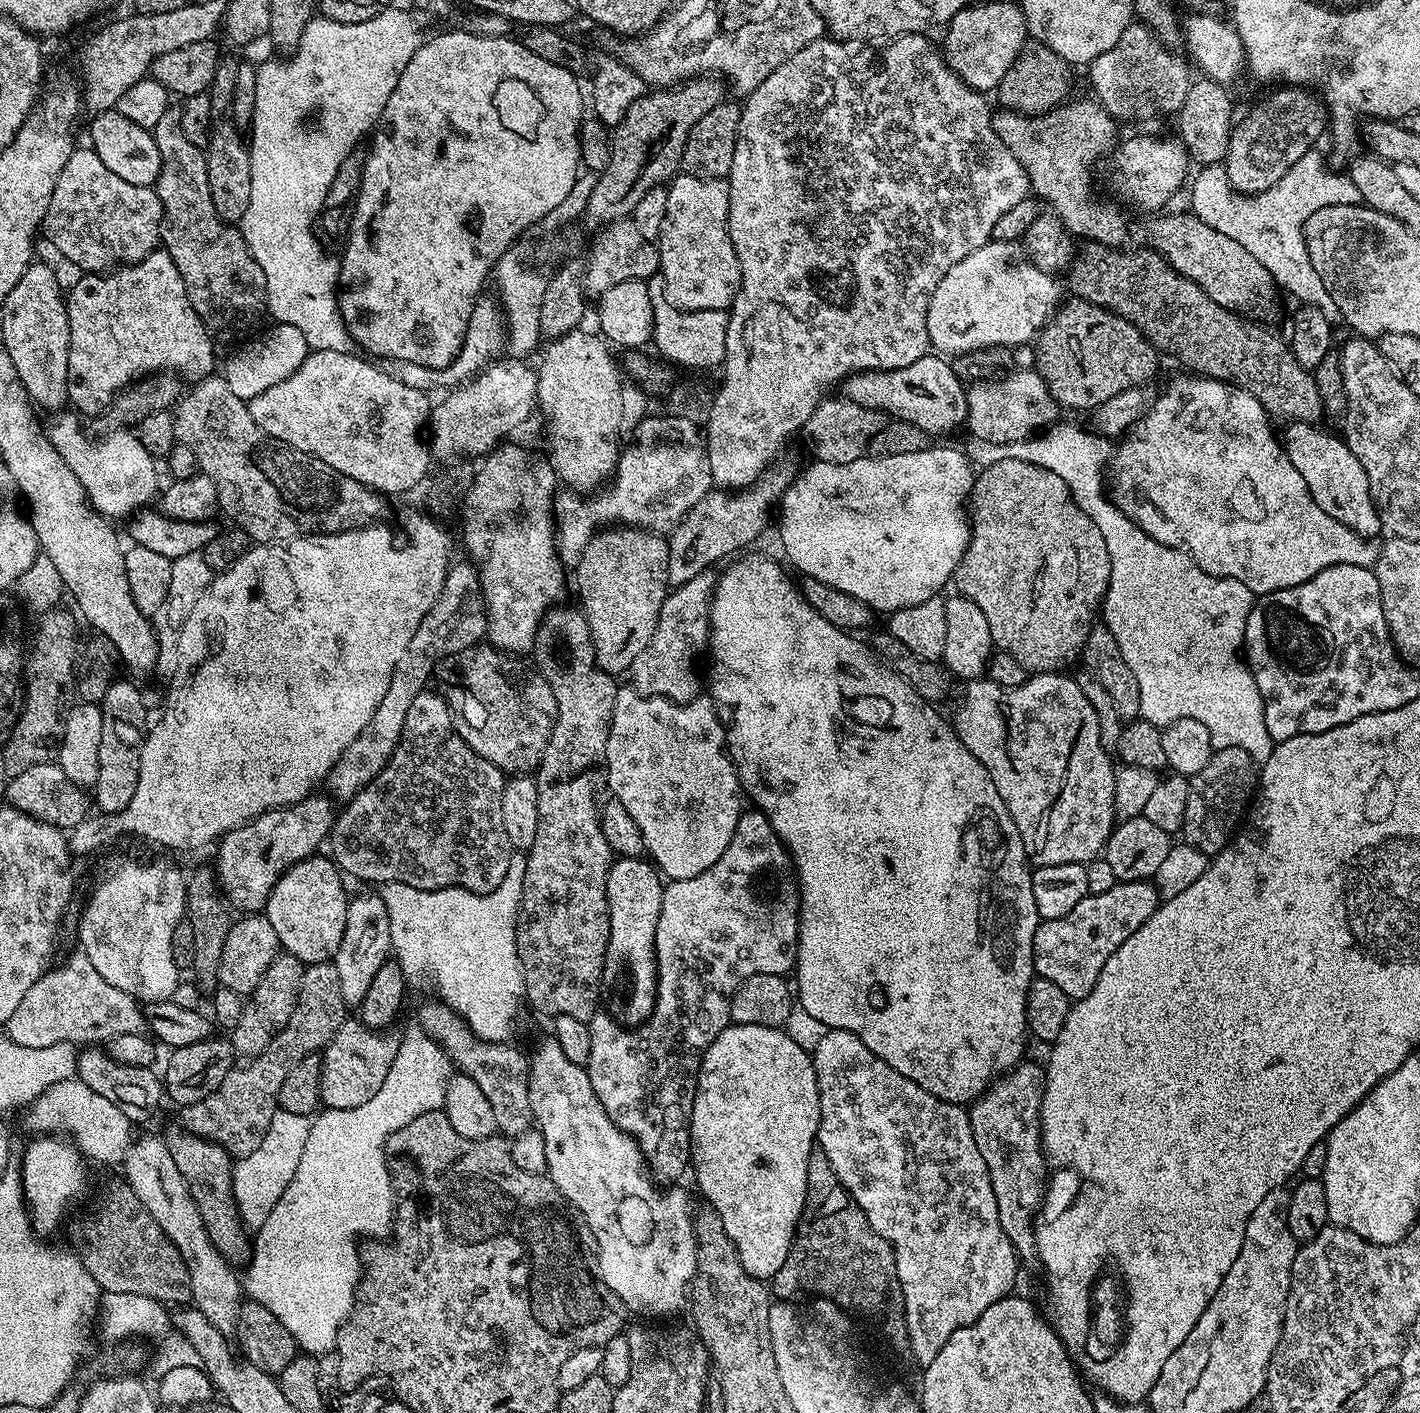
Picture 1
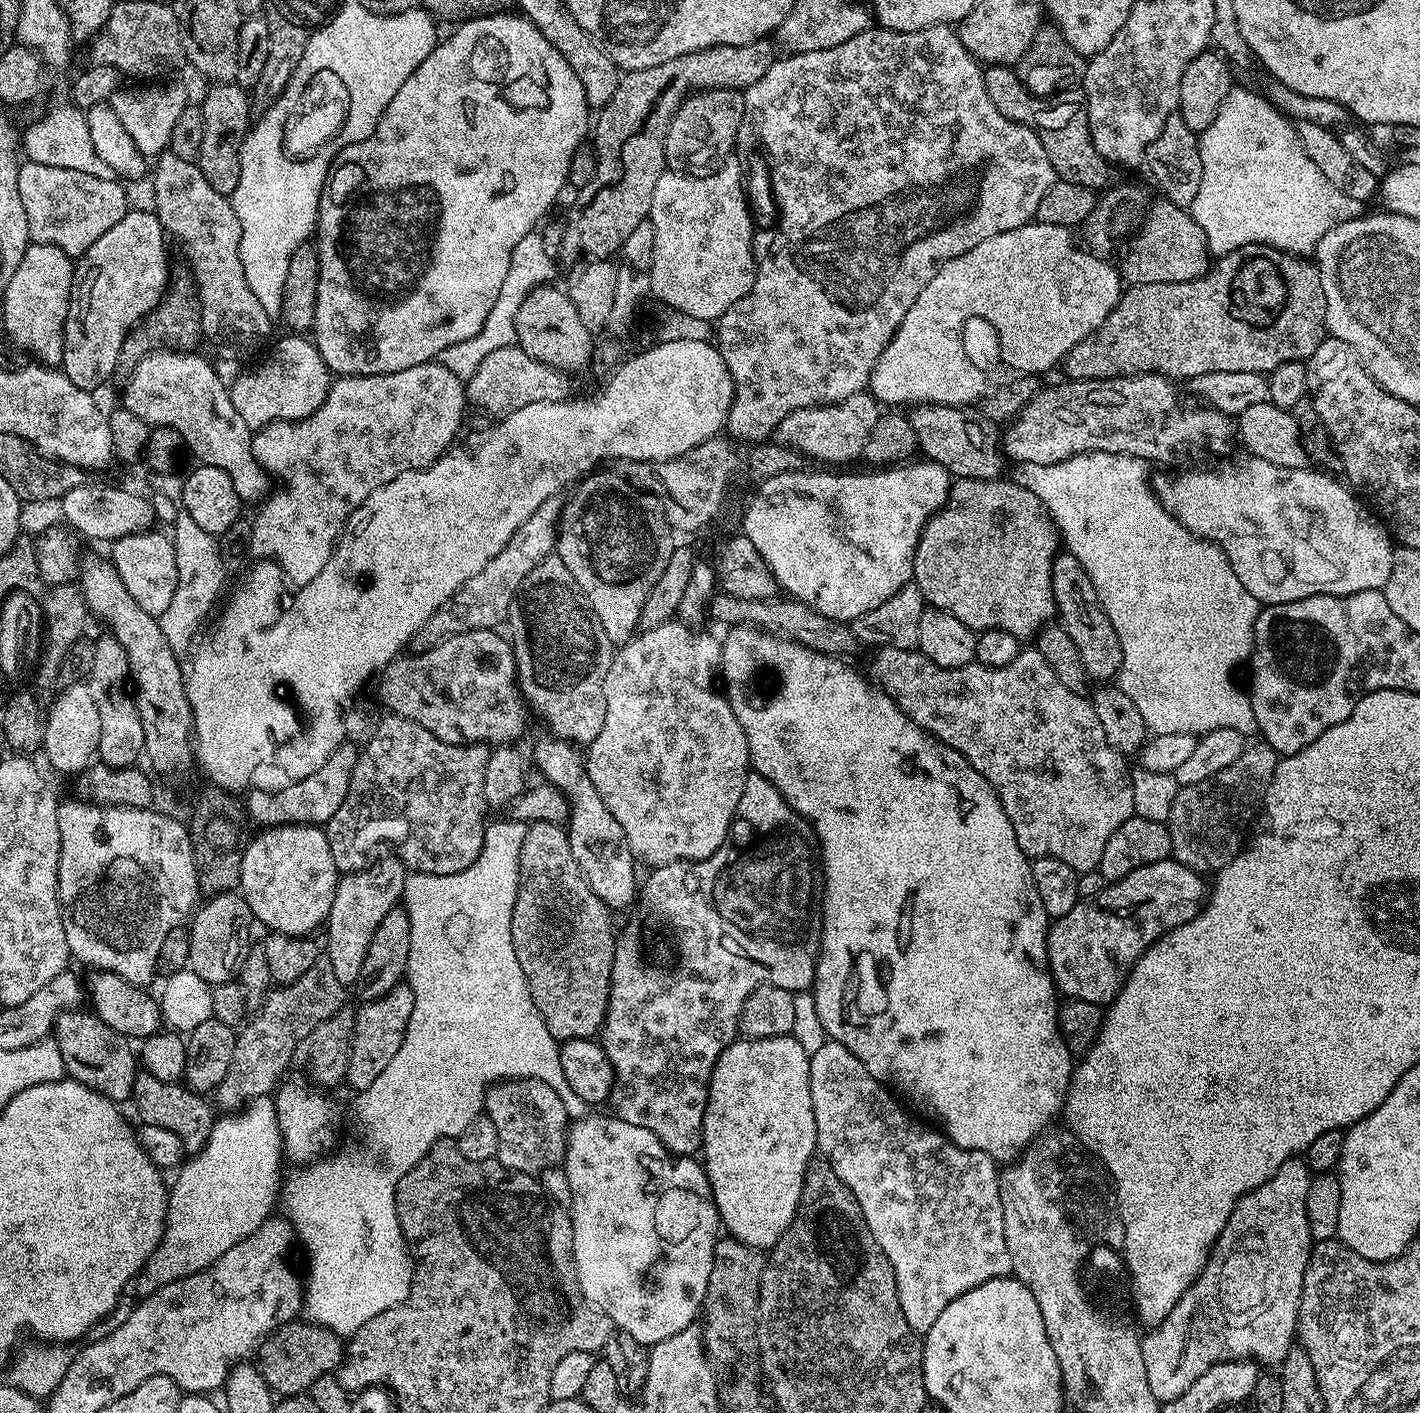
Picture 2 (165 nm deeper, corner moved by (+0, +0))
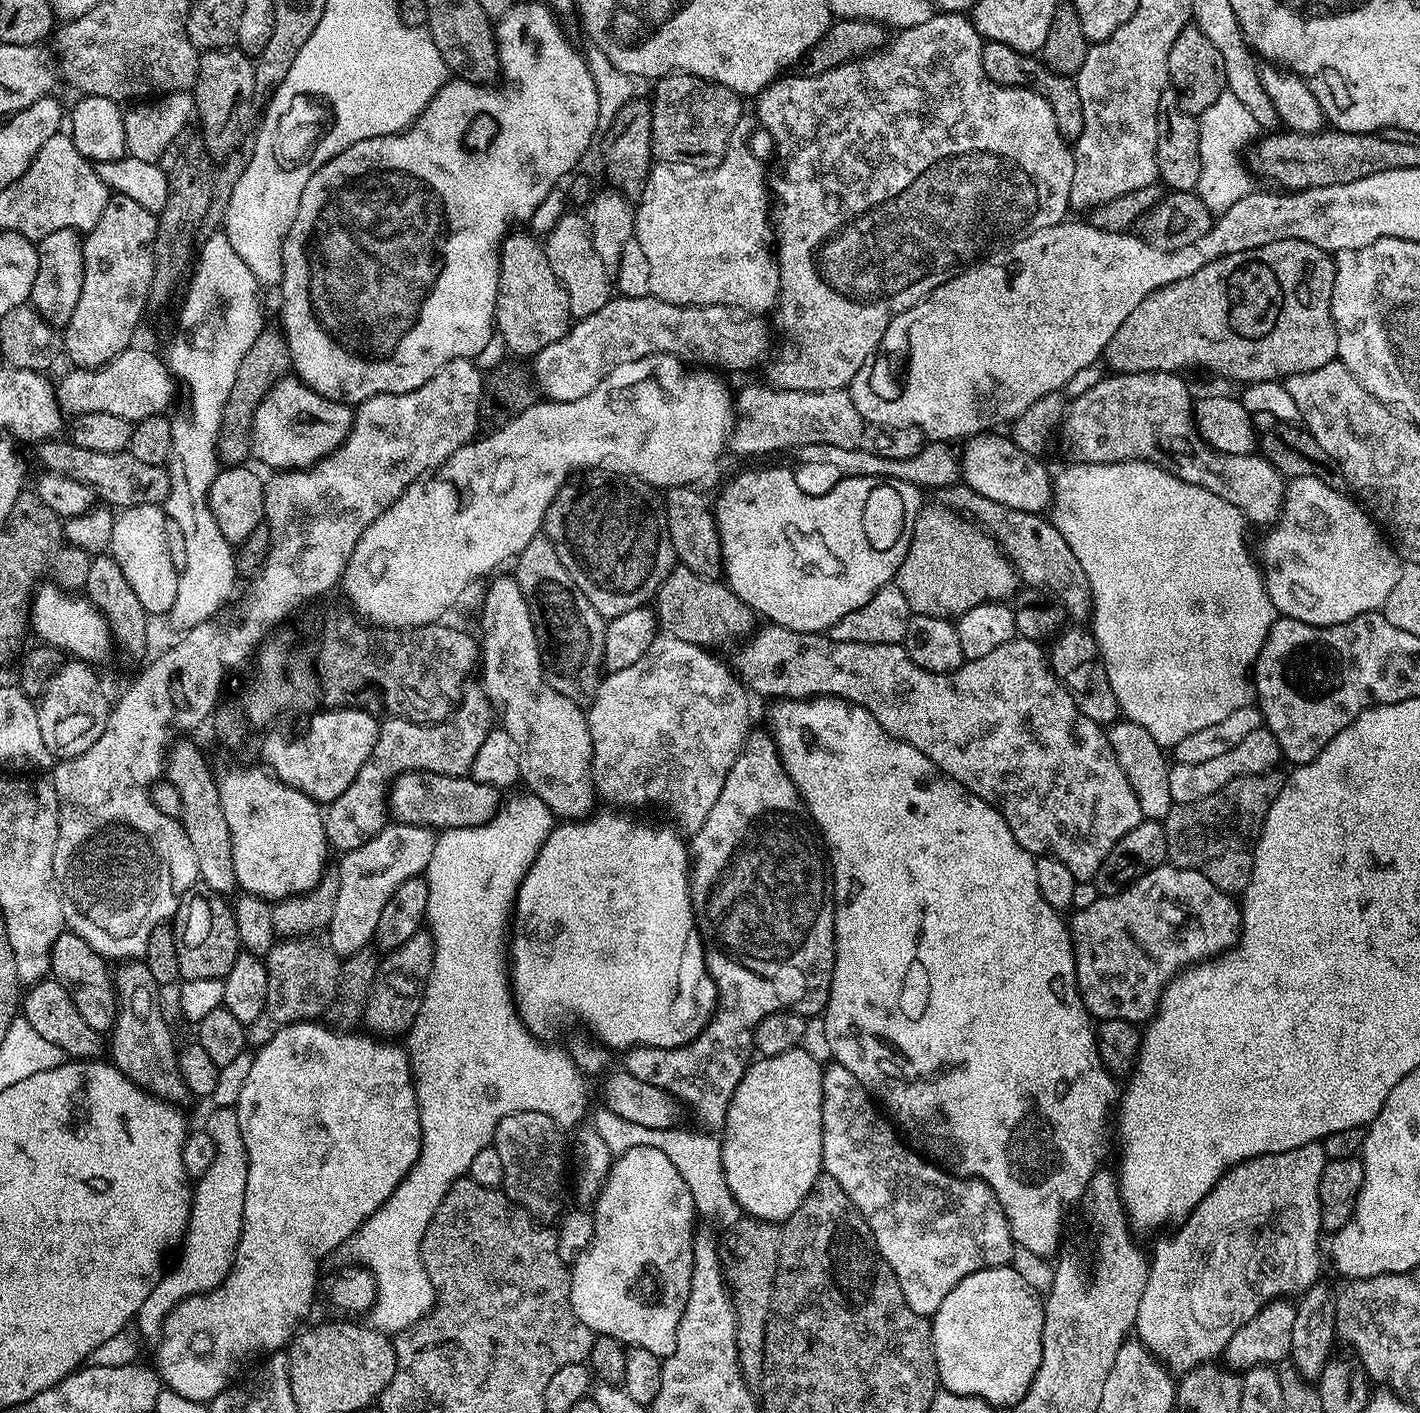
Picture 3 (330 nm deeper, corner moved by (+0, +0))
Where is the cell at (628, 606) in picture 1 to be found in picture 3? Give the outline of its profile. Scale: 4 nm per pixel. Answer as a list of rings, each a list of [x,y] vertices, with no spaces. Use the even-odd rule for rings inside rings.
[[[581,471],[550,502],[542,532],[554,542],[578,590],[605,618],[645,607],[678,564],[661,497],[641,480],[617,472]]]

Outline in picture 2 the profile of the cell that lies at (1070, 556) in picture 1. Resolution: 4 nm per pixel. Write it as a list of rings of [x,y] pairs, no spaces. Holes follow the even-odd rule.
[[[953,479],[952,486],[948,490],[948,503],[940,511],[933,514],[924,526],[924,532],[920,536],[920,541],[916,547],[916,557],[912,560],[912,574],[914,583],[922,590],[925,601],[931,607],[941,608],[944,612],[954,614],[954,618],[958,618],[958,622],[962,622],[967,628],[972,629],[973,632],[979,634],[989,628],[997,628],[998,630],[1006,630],[1010,634],[1014,634],[1017,640],[1021,642],[1028,642],[1057,615],[1056,598],[1052,589],[1052,561],[1056,559],[1062,541],[1056,524],[1044,509],[1044,504],[1041,500],[1034,494],[1030,494],[1030,490],[1026,490],[1015,479],[1008,479]]]

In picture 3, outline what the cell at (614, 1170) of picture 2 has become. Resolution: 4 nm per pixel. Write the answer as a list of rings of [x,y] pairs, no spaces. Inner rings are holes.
[[[634,1146],[612,1161],[612,1168],[591,1209],[594,1238],[587,1252],[576,1257],[570,1268],[570,1302],[574,1314],[596,1336],[618,1338],[625,1346],[650,1350],[661,1358],[674,1354],[678,1322],[686,1310],[692,1281],[692,1219],[697,1219],[696,1203],[682,1174],[654,1146]]]

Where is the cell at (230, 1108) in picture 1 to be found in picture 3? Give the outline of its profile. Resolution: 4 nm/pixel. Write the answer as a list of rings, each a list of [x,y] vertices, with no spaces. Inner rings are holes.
[[[313,934],[277,939],[268,951],[266,963],[266,1006],[262,1006],[262,1014],[246,1028],[246,1040],[253,1049],[270,1042],[288,1024],[303,1024],[323,1017],[336,993],[342,960],[327,939]]]

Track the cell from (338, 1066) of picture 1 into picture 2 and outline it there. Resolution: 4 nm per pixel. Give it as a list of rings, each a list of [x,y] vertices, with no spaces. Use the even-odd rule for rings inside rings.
[[[406,982],[394,986],[390,994],[361,1003],[356,1008],[356,1025],[346,1077],[349,1085],[352,1083],[356,1090],[368,1088],[370,1082],[374,1082],[374,1078],[378,1078],[378,1074],[386,1070],[386,1065],[393,1060],[394,1054],[398,1054],[398,1049],[402,1046],[410,1014],[414,1014],[414,990]]]

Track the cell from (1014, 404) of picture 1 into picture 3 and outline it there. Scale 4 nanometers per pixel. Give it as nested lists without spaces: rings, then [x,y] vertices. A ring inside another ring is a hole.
[[[1121,372],[1108,374],[1096,386],[1067,405],[1064,423],[1058,429],[1073,461],[1082,464],[1117,464],[1123,460],[1144,460],[1174,474],[1182,482],[1202,486],[1218,498],[1226,498],[1244,515],[1245,521],[1271,526],[1284,510],[1285,477],[1263,455],[1222,454],[1215,452],[1196,431],[1194,396],[1188,393],[1183,375],[1174,372]]]

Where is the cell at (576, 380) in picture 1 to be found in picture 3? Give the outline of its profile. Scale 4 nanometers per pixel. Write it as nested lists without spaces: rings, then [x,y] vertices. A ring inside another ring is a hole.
[[[520,230],[509,231],[500,241],[500,277],[494,328],[505,349],[545,348],[568,333],[573,314],[566,290],[558,282],[554,270],[550,270],[543,243],[527,231],[516,231]]]

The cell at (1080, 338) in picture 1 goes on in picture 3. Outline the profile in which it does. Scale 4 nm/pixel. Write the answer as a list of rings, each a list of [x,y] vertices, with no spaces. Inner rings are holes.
[[[1283,240],[1282,242],[1270,242],[1261,248],[1254,250],[1242,250],[1234,254],[1225,254],[1216,260],[1212,260],[1206,266],[1194,270],[1190,278],[1182,278],[1170,286],[1162,286],[1154,290],[1138,306],[1118,330],[1114,330],[1114,338],[1104,347],[1103,359],[1113,373],[1121,372],[1174,372],[1179,373],[1180,368],[1205,368],[1216,376],[1225,376],[1228,380],[1241,380],[1241,385],[1257,384],[1263,380],[1279,380],[1293,376],[1294,374],[1306,374],[1310,370],[1318,370],[1318,366],[1326,366],[1337,359],[1338,334],[1336,323],[1332,317],[1332,291],[1334,290],[1334,278],[1336,277],[1336,262],[1329,253],[1324,252],[1318,246],[1301,240]]]

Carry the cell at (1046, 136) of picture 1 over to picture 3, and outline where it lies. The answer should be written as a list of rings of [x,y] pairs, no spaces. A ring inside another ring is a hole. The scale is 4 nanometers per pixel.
[[[993,40],[985,43],[982,50],[982,70],[994,82],[1002,86],[1034,86],[1042,98],[1054,110],[1054,118],[1058,122],[1058,130],[1063,134],[1065,140],[1072,142],[1080,134],[1080,99],[1078,98],[1078,86],[1071,76],[1058,76],[1056,73],[1044,67],[1043,59],[1027,52],[1019,52],[1010,46],[1002,46],[1002,42]]]

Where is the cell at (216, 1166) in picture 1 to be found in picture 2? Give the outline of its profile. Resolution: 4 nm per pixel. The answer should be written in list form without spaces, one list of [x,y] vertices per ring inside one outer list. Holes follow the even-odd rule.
[[[140,1070],[136,1073],[136,1081],[134,1082],[134,1090],[130,1097],[131,1103],[136,1103],[136,1112],[140,1115],[138,1118],[140,1124],[157,1124],[166,1130],[178,1134],[178,1138],[182,1138],[182,1146],[185,1153],[199,1154],[206,1146],[206,1142],[210,1138],[210,1130],[214,1123],[214,1115],[212,1116],[213,1105],[207,1104],[205,1097],[199,1092],[193,1092],[191,1088],[183,1083],[162,1082],[159,1078],[154,1078],[154,1074]]]

